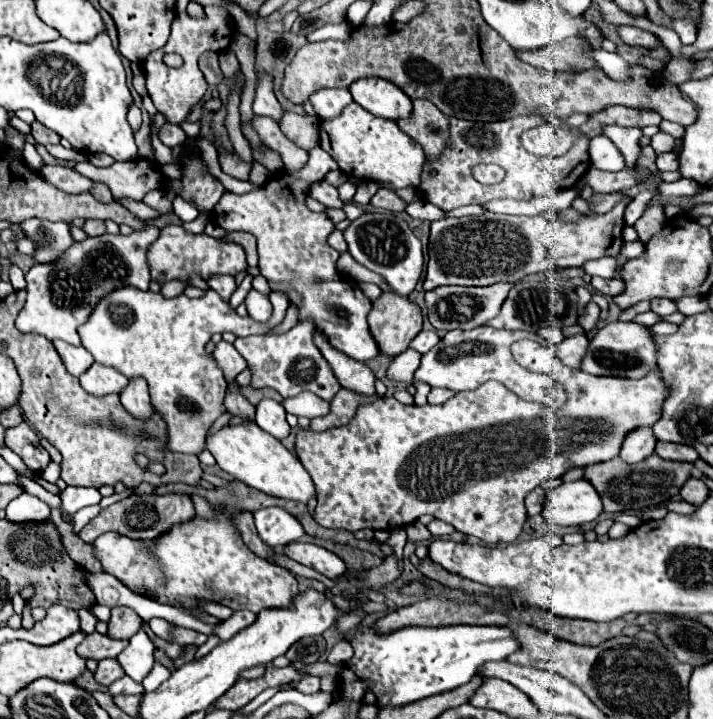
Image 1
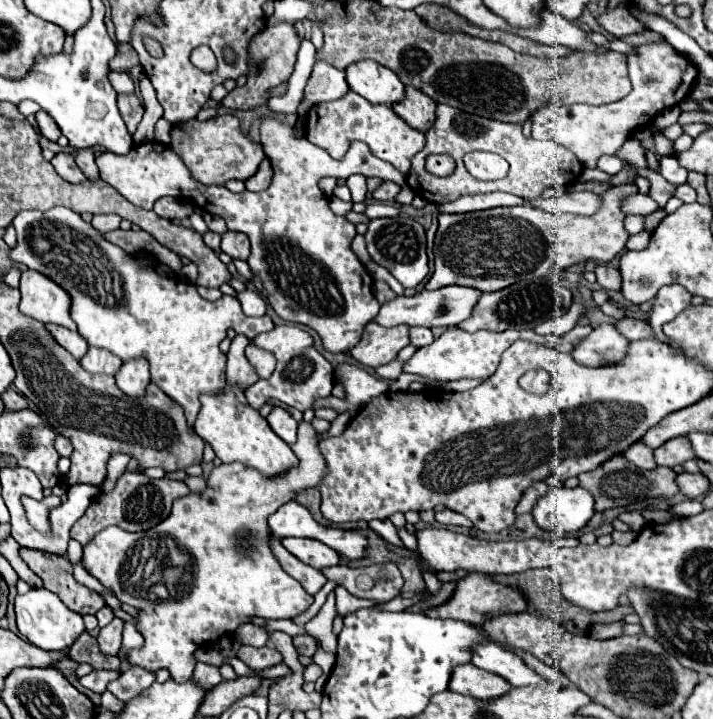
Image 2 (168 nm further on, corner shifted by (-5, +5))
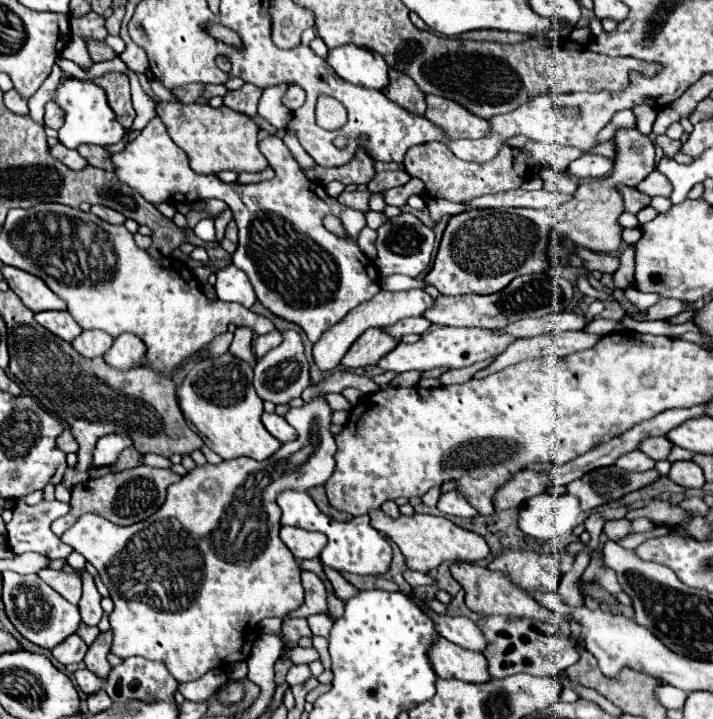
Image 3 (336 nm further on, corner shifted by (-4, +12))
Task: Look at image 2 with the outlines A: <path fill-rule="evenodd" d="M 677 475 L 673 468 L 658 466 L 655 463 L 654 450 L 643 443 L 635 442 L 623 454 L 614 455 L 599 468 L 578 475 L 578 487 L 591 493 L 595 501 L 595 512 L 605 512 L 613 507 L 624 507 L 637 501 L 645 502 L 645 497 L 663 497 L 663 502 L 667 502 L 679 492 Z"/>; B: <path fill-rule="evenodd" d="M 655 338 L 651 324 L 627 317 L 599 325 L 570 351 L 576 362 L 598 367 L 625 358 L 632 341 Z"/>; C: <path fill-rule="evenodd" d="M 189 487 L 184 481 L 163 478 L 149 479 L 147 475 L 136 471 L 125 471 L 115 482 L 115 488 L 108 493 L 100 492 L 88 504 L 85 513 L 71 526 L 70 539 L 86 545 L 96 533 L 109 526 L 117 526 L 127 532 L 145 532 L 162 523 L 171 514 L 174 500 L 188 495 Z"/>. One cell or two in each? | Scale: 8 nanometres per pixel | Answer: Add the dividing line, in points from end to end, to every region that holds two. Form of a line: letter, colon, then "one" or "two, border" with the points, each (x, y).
A: two, border (623, 454), (640, 470), (650, 470), (658, 466)
B: two, border (613, 322), (616, 329), (630, 343)
C: one

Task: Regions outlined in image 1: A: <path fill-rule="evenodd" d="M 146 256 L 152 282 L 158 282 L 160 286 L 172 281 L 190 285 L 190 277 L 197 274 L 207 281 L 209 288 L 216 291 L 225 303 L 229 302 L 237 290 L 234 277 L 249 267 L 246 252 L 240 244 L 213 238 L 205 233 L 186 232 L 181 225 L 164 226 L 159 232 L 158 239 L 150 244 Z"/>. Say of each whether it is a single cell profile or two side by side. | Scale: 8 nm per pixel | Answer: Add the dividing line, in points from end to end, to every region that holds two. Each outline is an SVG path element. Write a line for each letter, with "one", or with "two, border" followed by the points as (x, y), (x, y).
A: two, border (233, 277), (228, 274), (220, 274), (209, 277), (206, 280)

